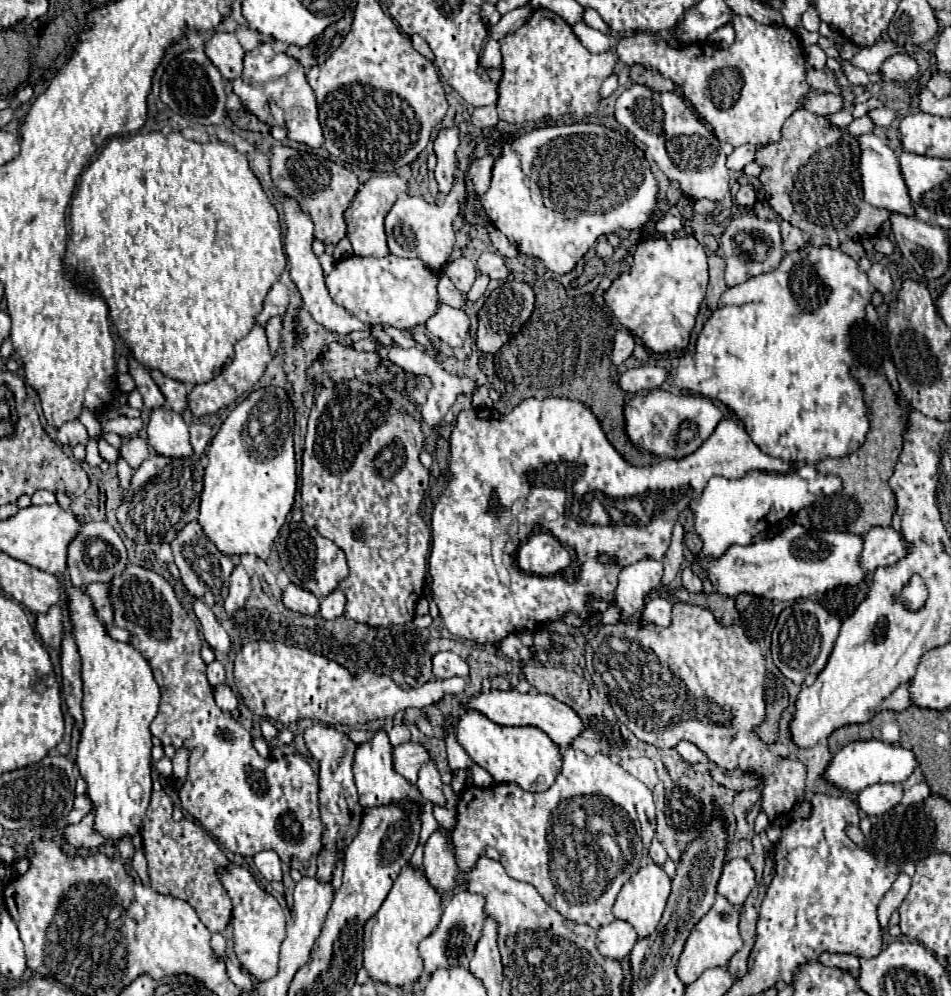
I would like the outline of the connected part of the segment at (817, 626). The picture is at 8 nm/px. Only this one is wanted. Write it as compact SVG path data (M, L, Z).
M807 598L785 608L779 614L779 620L773 630L771 652L773 652L775 666L795 684L803 684L807 674L821 672L825 668L831 656L833 644L839 636L839 628L841 628L841 620L831 616L817 600Z

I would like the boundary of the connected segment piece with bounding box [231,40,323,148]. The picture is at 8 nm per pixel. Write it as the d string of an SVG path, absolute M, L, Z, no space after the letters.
M261 40L257 48L245 52L243 74L231 82L231 88L241 98L243 110L255 114L259 120L273 118L273 122L287 132L289 140L307 144L311 148L323 146L323 130L317 120L317 102L311 86L305 80L305 68L285 52L275 52L273 40Z

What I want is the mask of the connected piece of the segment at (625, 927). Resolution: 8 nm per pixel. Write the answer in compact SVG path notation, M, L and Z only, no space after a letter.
M613 920L607 926L601 926L597 930L597 950L613 960L623 960L633 944L637 942L637 932L633 930L633 926L629 922L623 920Z

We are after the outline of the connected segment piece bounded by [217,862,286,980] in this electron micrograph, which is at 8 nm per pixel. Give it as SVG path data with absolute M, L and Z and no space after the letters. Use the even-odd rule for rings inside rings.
M229 862L229 866L225 866L217 876L233 902L233 950L239 964L257 980L273 978L277 974L279 964L279 946L286 933L286 915L281 904L273 894L259 888L259 884L247 868L235 862Z

